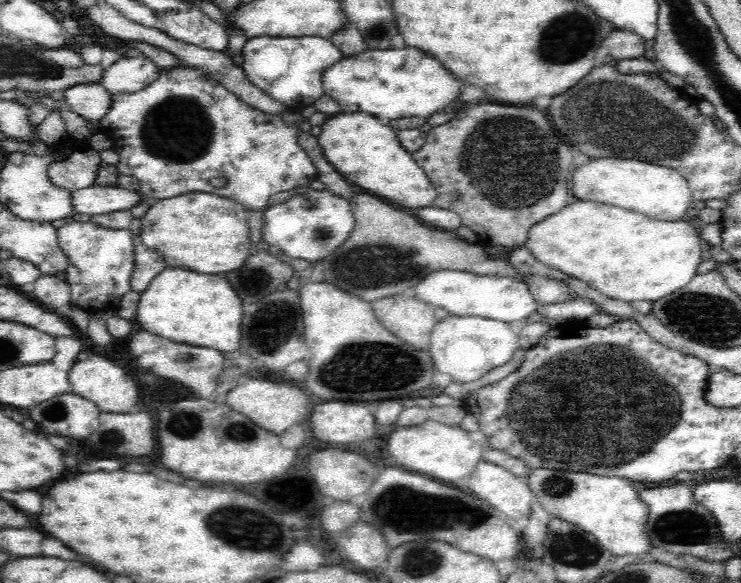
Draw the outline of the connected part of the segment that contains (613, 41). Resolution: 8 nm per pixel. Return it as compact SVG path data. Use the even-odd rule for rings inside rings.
M614 29L605 34L603 46L607 47L612 58L621 60L640 60L646 54L645 40L632 32Z

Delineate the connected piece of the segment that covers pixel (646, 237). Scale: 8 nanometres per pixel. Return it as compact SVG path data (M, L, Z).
M574 202L567 204L558 214L549 216L546 222L534 226L526 246L534 251L541 262L583 280L608 298L627 303L634 300L654 303L660 298L674 294L698 275L698 266L703 262L702 248L707 243L701 237L700 229L698 221L686 218L657 219L616 206L604 206L596 202Z

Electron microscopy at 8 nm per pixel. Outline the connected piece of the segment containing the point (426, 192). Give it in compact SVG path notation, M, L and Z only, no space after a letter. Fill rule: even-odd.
M338 113L330 116L327 122L321 127L323 129L320 136L317 137L319 146L322 148L326 159L332 166L340 170L340 174L358 184L360 188L368 190L370 194L382 196L386 202L396 202L398 206L404 208L417 208L419 210L434 207L438 194L431 178L424 172L423 166L418 166L410 152L402 148L402 144L396 138L396 132L390 126L384 126L386 122L380 122L378 117L373 117L364 113Z

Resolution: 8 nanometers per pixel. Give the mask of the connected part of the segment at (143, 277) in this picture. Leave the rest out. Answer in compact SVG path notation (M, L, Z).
M139 241L136 242L136 263L132 272L131 287L132 291L139 293L148 290L152 280L162 274L168 266L160 254L146 248Z

